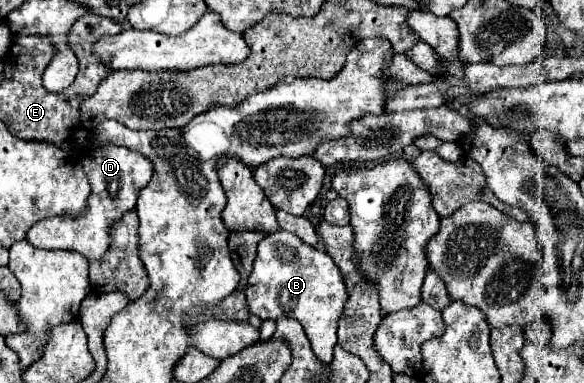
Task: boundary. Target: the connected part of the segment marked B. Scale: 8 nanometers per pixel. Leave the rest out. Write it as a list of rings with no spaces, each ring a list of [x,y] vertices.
[[[279,229],[267,235],[259,243],[245,297],[251,315],[261,319],[297,319],[309,337],[317,359],[325,365],[333,361],[333,347],[337,345],[337,323],[347,301],[347,289],[337,265],[327,253],[305,245],[289,231]]]

